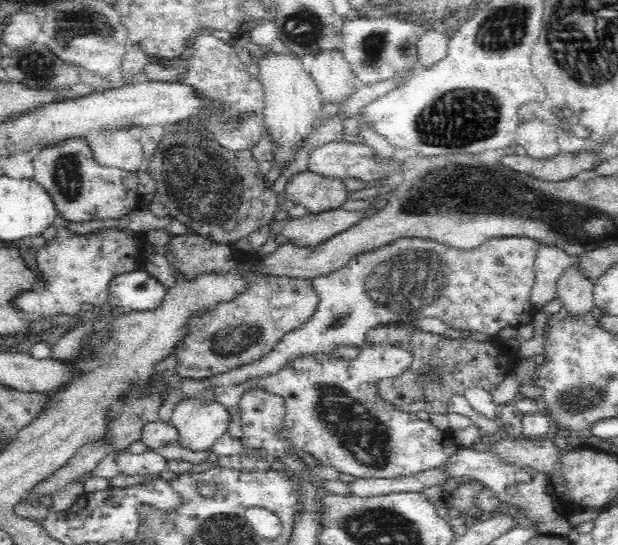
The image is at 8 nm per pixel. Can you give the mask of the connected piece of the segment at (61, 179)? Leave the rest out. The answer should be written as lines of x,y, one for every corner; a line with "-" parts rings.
87,135
72,136
65,140
60,140
57,145
46,146
34,152
32,166
33,177
36,183
40,184
48,191
56,212
72,222
86,222
89,220
120,218
139,207
138,205
138,176
136,171
102,166
94,156

